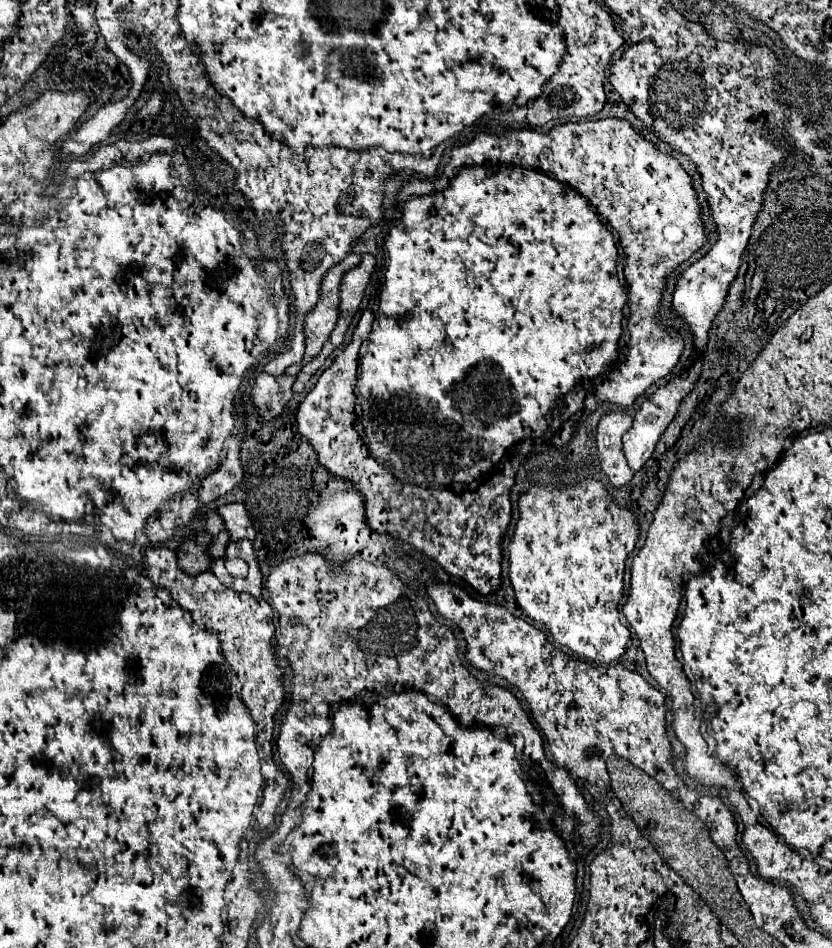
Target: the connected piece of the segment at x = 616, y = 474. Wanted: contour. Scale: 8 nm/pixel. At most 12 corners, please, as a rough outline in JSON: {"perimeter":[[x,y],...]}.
{"perimeter":[[606,412],[598,422],[604,474],[624,486],[634,472],[622,436],[632,428],[626,412]]}

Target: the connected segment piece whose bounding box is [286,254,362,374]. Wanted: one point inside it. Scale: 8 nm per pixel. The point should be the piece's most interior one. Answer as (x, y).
(320, 322)

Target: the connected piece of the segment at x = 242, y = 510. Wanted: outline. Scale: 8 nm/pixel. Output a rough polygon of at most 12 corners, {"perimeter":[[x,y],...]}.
{"perimeter":[[244,504],[218,508],[232,540],[256,538]]}

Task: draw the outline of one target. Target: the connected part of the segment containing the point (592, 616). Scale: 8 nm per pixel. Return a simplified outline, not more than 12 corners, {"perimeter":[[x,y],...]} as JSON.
{"perimeter":[[596,478],[520,494],[510,582],[554,642],[598,664],[636,516]]}

